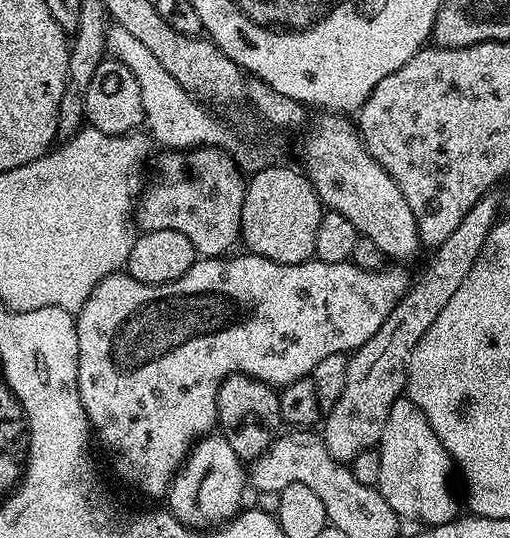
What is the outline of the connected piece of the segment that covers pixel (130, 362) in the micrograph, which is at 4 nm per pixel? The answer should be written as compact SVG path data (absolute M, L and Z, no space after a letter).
M242 252L239 258L223 256L220 258L199 257L176 280L159 286L149 286L137 282L133 276L125 272L109 274L88 296L88 300L76 312L76 336L78 337L78 391L84 404L84 412L90 421L93 437L106 449L114 470L122 482L127 482L134 490L147 494L150 498L158 498L167 493L170 481L178 473L186 455L199 439L207 437L218 426L218 390L222 382L233 374L246 374L249 378L260 380L275 388L285 388L296 380L313 375L316 364L328 356L337 354L349 355L359 350L376 332L380 332L380 324L388 320L392 308L405 296L412 285L412 274L402 264L390 264L380 270L362 270L352 261L340 264L328 264L311 260L300 264L276 264L272 260L260 257L259 254Z

